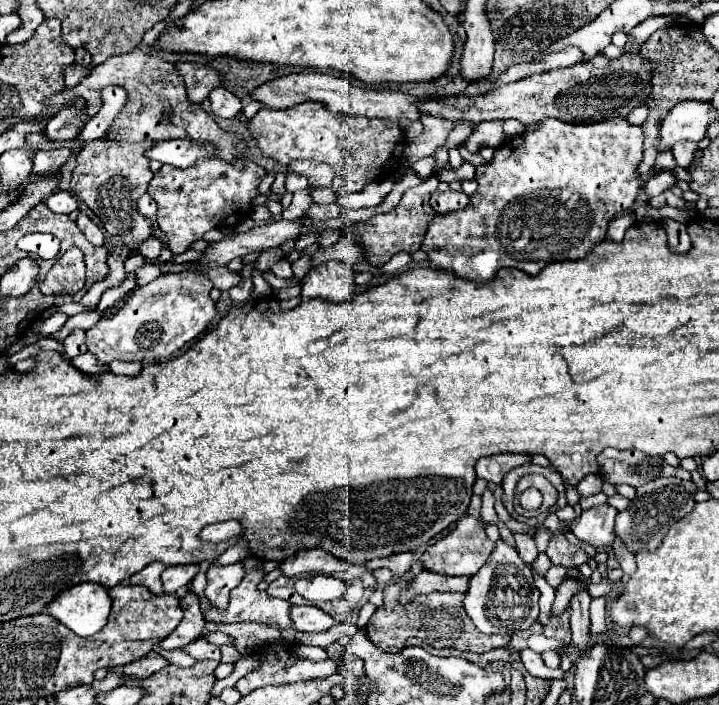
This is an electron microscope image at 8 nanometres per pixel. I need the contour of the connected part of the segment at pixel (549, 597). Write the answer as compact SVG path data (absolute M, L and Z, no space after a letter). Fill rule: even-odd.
M531 565L527 566L531 569L534 578L534 585L540 592L540 613L538 615L538 619L541 621L542 625L547 625L550 621L550 612L555 600L556 590L548 584L544 576L537 574L532 569Z

